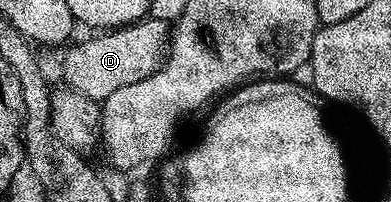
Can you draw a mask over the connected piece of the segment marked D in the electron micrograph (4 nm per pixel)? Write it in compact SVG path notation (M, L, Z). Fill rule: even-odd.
M147 16L132 25L90 35L94 37L88 38L83 45L68 50L66 62L62 65L62 73L66 76L65 84L89 97L91 101L101 103L108 95L112 95L112 91L140 83L140 79L152 76L162 68L172 45L171 26L166 26L160 18L154 16Z

